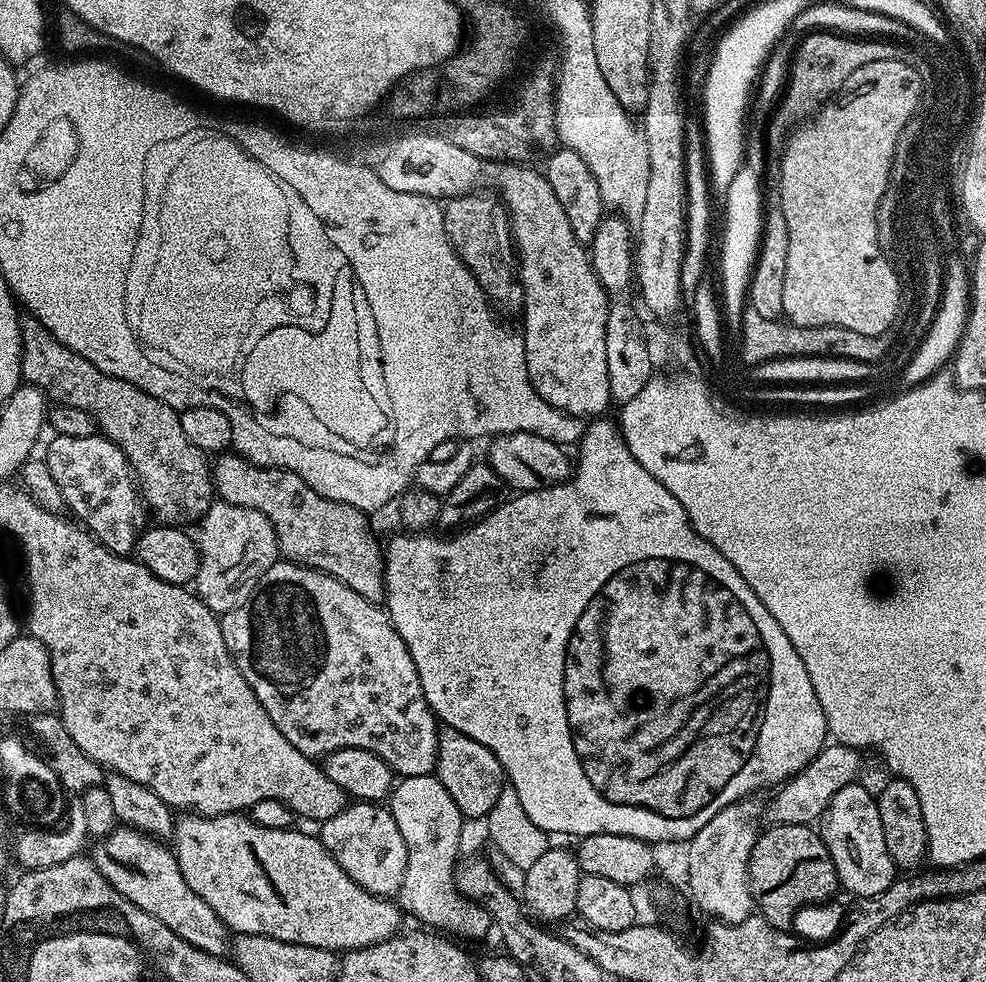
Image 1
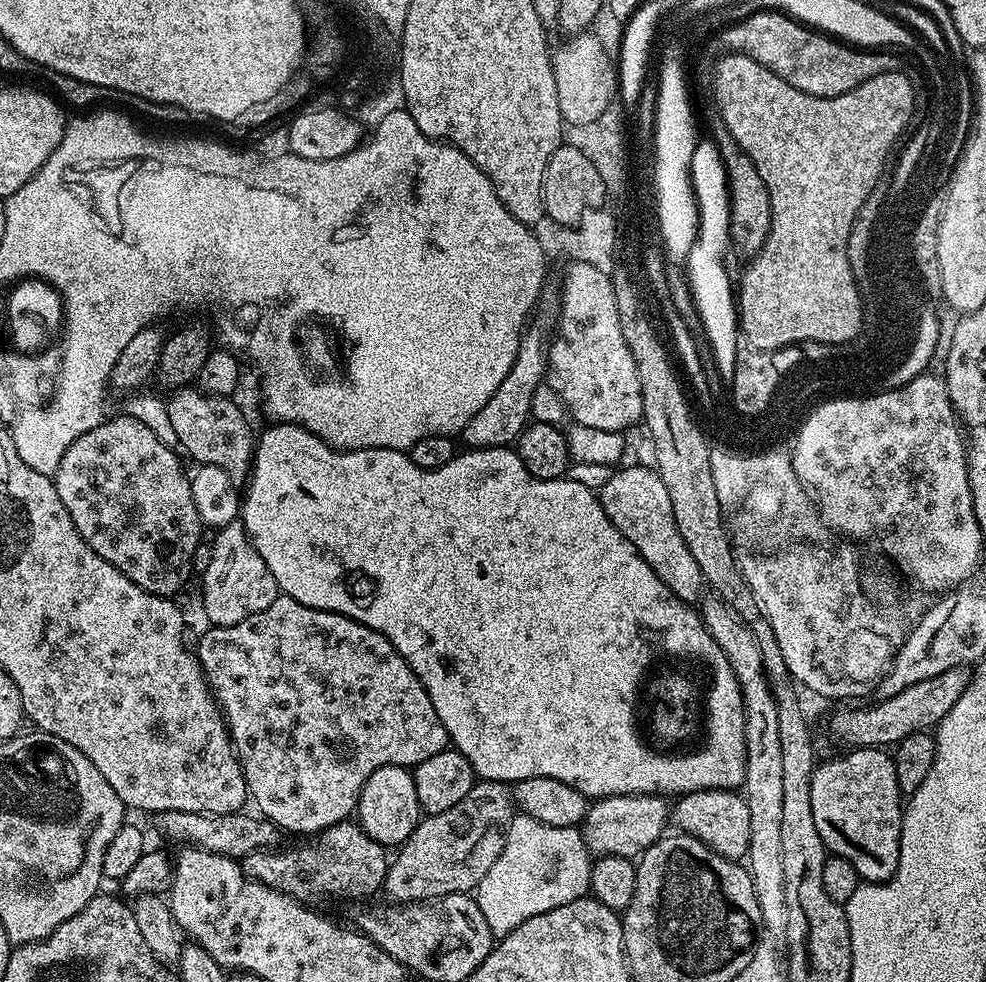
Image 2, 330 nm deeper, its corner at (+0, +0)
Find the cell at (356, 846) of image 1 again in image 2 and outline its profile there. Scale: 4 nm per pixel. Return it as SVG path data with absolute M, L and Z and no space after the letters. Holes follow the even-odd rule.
M393 764L374 770L374 774L366 778L366 786L362 786L362 794L356 803L354 816L363 832L370 834L374 842L385 846L405 844L422 819L411 771Z

